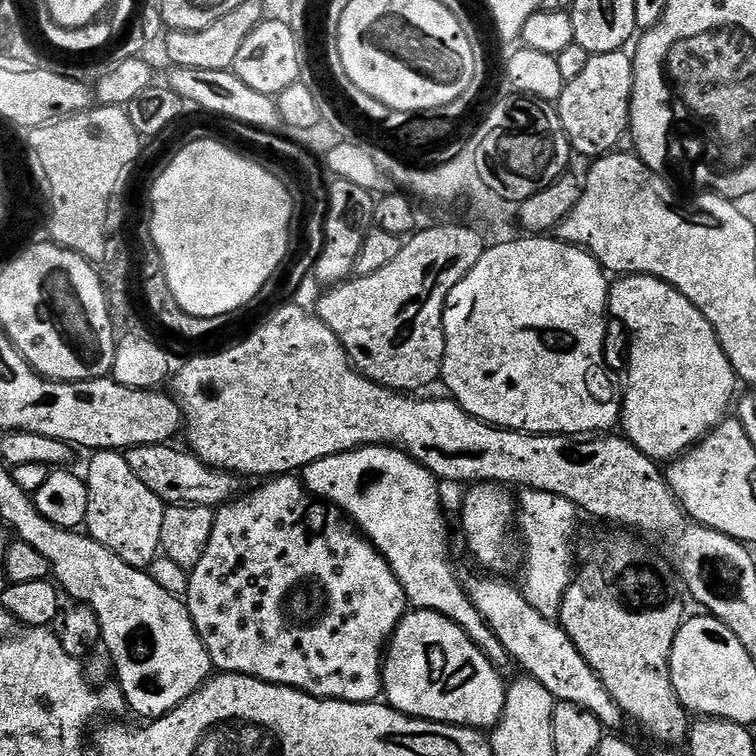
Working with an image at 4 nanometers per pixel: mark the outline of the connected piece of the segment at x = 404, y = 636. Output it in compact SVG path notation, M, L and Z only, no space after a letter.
M405 611L382 657L382 696L397 712L418 720L491 730L504 709L506 680L450 618L437 612Z

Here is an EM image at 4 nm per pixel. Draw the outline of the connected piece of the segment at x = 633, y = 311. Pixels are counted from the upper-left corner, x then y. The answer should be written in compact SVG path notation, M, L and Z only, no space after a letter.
M621 275L619 278L613 279L608 289L608 311L615 319L617 316L624 323L625 330L632 335L632 345L628 348L628 381L622 384L623 435L634 447L642 450L642 454L646 454L652 460L657 462L671 462L677 456L683 456L688 449L696 447L709 432L713 432L729 415L728 407L730 409L733 407L734 398L732 400L732 395L736 392L736 384L738 385L737 374L730 366L730 362L720 345L720 340L710 326L708 319L681 292L674 290L666 282L662 282L658 278L654 278L653 276Z

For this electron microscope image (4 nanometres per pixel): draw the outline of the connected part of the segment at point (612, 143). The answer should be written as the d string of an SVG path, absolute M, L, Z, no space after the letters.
M627 51L607 52L606 54L591 55L586 67L578 78L565 83L558 101L558 111L562 130L566 134L568 143L571 144L573 153L577 157L599 158L607 156L609 152L621 147L620 139L625 139L629 131L628 115L630 114L630 102L632 101L632 75L634 66L632 56Z

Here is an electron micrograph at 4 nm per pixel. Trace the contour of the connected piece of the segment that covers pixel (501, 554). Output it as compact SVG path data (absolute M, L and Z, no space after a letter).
M476 482L464 496L464 509L460 512L460 520L464 523L464 540L472 551L472 556L481 564L481 569L492 574L504 574L512 563L518 560L518 540L514 535L514 521L518 516L518 508L507 496L503 487L491 482Z

